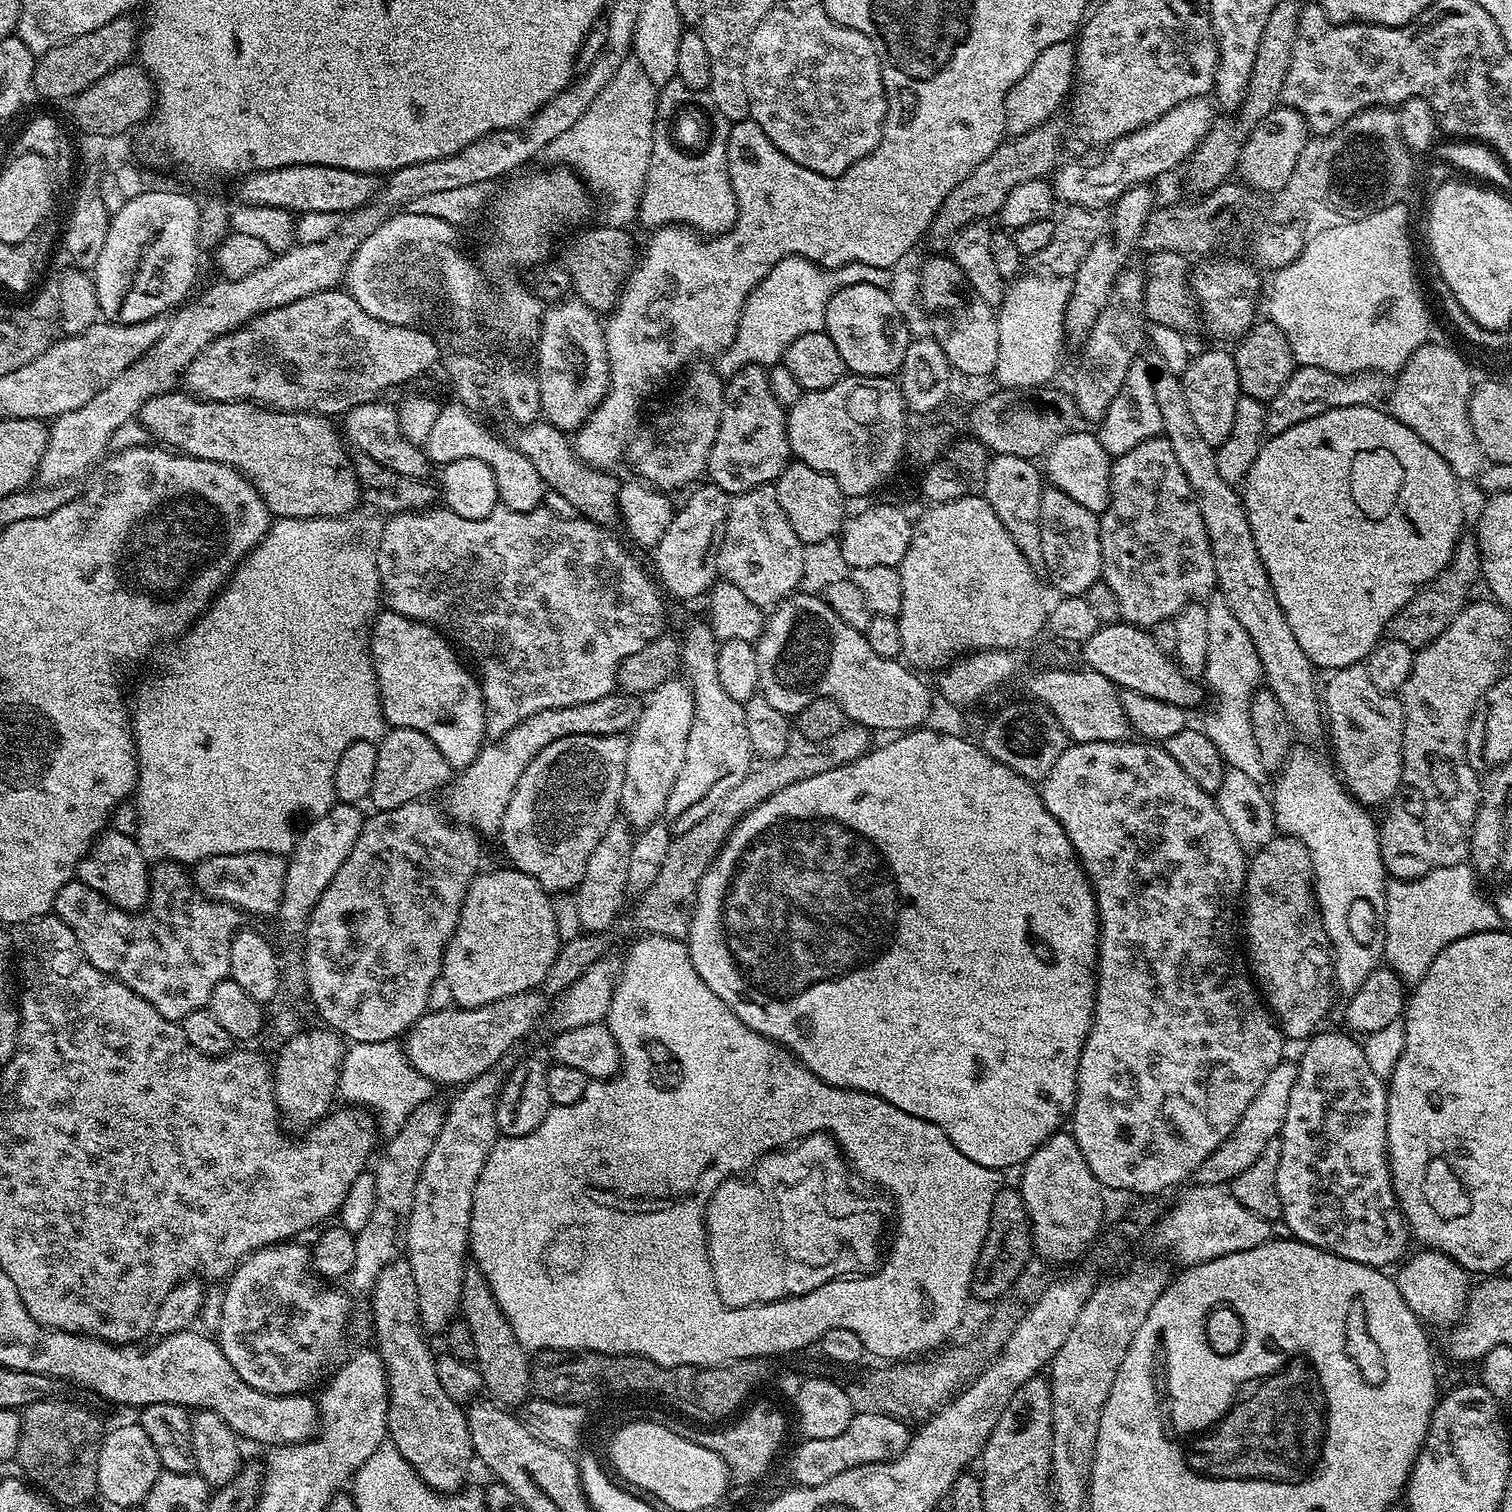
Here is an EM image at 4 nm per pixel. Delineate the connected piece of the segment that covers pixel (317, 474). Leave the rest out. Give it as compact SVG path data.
M173 390L158 394L141 405L138 423L151 439L152 436L156 439L153 441L177 453L222 462L241 472L258 490L273 517L343 518L355 509L352 507L356 503L361 503L360 483L356 480L352 456L344 449L341 433L338 428L336 433L332 425L335 423L327 416L317 416L315 412L280 412L277 408L253 404L251 400L202 400L187 391Z

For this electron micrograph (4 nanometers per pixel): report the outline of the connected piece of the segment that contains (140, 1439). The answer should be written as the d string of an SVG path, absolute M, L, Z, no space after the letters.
M139 1422L124 1424L121 1428L105 1431L104 1441L98 1454L99 1495L105 1496L112 1504L120 1508L132 1508L143 1505L144 1499L150 1494L150 1486L161 1474L158 1450L154 1450L154 1442L150 1442L150 1434L142 1430Z

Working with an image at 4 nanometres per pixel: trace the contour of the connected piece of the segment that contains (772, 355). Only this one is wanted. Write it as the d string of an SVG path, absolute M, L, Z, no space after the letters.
M787 256L775 265L780 268L780 280L776 280L776 276L768 280L768 296L753 296L751 293L744 300L734 342L725 352L720 353L714 364L721 377L730 377L751 364L771 366L781 363L784 351L790 346L790 342L794 342L794 338L824 331L826 306L838 290L855 284L869 284L887 289L893 287L894 272L891 268L865 264L822 268L813 260L806 260L802 256Z

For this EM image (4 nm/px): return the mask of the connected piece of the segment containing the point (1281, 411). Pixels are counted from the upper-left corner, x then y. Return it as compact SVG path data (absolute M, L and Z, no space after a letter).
M1300 366L1288 379L1286 386L1282 386L1282 390L1278 390L1278 394L1274 394L1274 398L1267 401L1268 413L1264 431L1268 436L1277 436L1282 434L1282 430L1290 430L1290 426L1298 426L1298 422L1306 418L1314 418L1326 410L1338 410L1346 406L1362 406L1363 404L1376 406L1387 397L1389 391L1390 380L1383 372L1355 372L1349 376L1343 376L1334 374L1330 370L1322 370L1318 366Z

